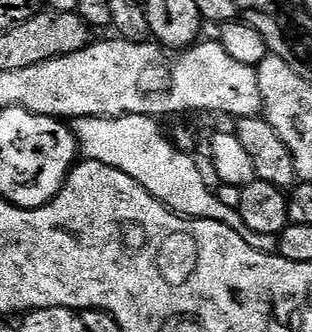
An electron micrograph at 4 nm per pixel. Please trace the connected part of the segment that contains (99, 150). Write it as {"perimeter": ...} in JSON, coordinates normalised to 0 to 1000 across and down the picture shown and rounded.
{"perimeter":[[[253,349],[234,364],[231,407],[247,422],[247,455],[272,479],[333,488],[333,500],[359,500],[410,536],[449,548],[487,596],[500,596],[599,663],[676,663],[705,669],[769,705],[795,741],[824,759],[869,765],[894,756],[894,714],[859,705],[821,705],[821,693],[795,693],[782,681],[782,657],[769,657],[760,623],[747,611],[721,614],[705,593],[686,590],[679,569],[660,557],[635,494],[606,455],[561,443],[542,407],[500,410],[519,386],[490,349]]]}

